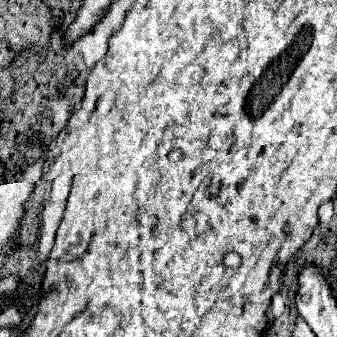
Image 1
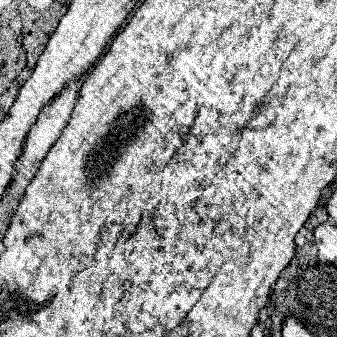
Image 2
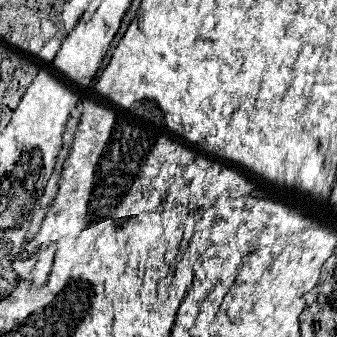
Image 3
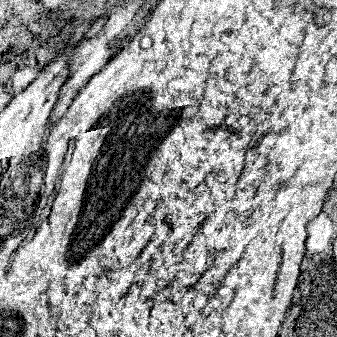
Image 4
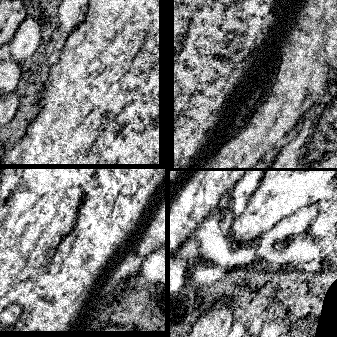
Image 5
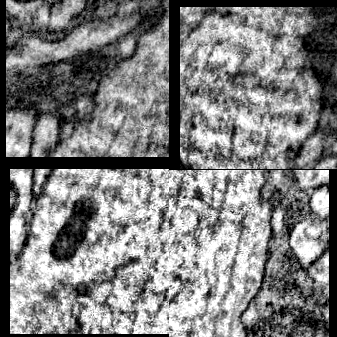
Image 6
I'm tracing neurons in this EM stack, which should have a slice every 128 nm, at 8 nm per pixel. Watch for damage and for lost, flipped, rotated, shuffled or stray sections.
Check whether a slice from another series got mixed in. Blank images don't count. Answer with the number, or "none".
none

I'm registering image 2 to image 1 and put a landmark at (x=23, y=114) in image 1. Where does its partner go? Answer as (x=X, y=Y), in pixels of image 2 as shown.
(x=15, y=129)

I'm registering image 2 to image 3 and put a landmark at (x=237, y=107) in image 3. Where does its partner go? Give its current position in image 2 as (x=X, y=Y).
(x=227, y=113)

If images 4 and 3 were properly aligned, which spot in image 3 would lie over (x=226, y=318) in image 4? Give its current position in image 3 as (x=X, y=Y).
(x=253, y=312)

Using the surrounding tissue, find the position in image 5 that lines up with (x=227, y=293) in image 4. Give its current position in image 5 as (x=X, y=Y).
(x=140, y=27)

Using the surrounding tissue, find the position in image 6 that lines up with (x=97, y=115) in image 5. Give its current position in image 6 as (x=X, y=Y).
(x=233, y=176)

